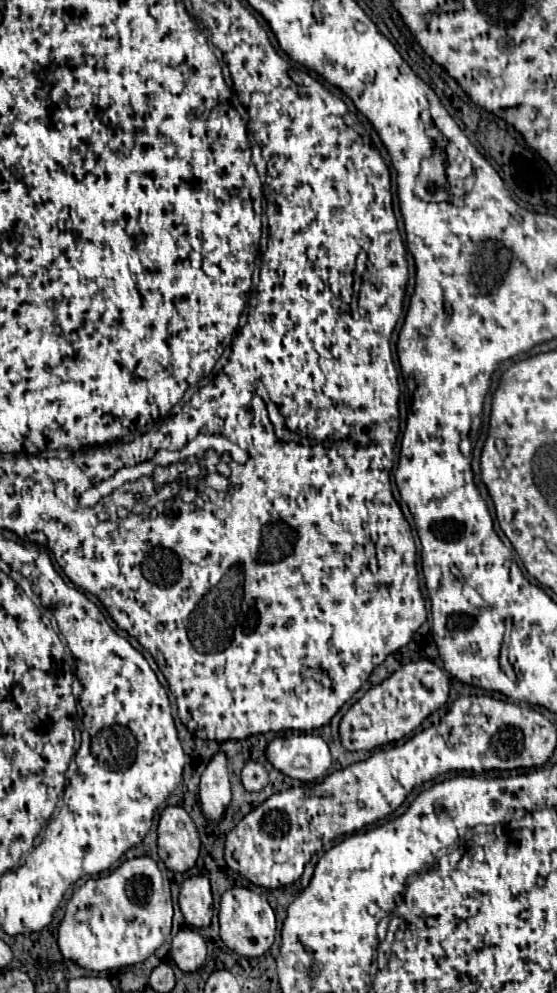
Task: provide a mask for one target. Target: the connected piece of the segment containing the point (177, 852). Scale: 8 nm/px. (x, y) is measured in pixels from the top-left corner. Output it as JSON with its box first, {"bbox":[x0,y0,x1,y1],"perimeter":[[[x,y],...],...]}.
{"bbox":[158,806,200,872],"perimeter":[[[168,806],[158,824],[158,856],[172,872],[186,872],[196,866],[200,852],[198,830],[180,806]]]}

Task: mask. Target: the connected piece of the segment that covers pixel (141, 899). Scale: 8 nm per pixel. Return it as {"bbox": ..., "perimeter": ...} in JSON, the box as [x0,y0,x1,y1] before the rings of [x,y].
{"bbox":[58,856,172,972],"perimeter":[[[148,856],[130,858],[110,874],[90,878],[66,904],[58,928],[62,956],[92,972],[144,962],[170,938],[172,898],[166,886],[170,886],[168,878]]]}

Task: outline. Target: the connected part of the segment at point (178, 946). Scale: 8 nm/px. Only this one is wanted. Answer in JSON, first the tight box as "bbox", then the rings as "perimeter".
{"bbox":[172,930,206,972],"perimeter":[[[180,930],[172,942],[172,960],[182,972],[196,972],[206,962],[204,938],[192,930]]]}

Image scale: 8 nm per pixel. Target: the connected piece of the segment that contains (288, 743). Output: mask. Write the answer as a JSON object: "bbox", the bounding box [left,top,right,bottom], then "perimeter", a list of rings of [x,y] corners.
{"bbox":[266,734,332,782],"perimeter":[[[286,734],[266,746],[268,762],[282,774],[312,782],[322,778],[332,764],[328,744],[314,734]]]}

